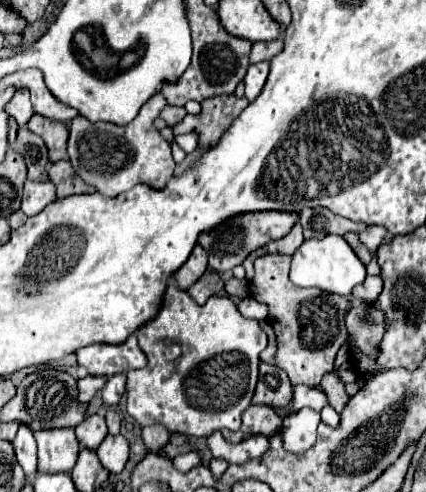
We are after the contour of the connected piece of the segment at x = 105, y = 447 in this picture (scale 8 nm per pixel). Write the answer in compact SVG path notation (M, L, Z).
M106 435L102 445L96 449L100 463L114 475L118 475L128 461L128 441L124 435Z

